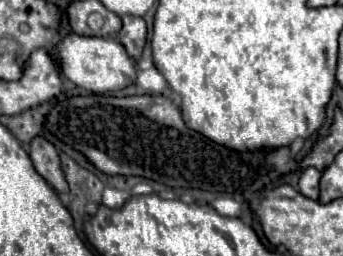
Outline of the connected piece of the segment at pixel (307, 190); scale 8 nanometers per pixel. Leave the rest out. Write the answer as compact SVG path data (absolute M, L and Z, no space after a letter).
M305 168L299 178L299 192L311 200L319 198L319 180L321 172L317 168Z

